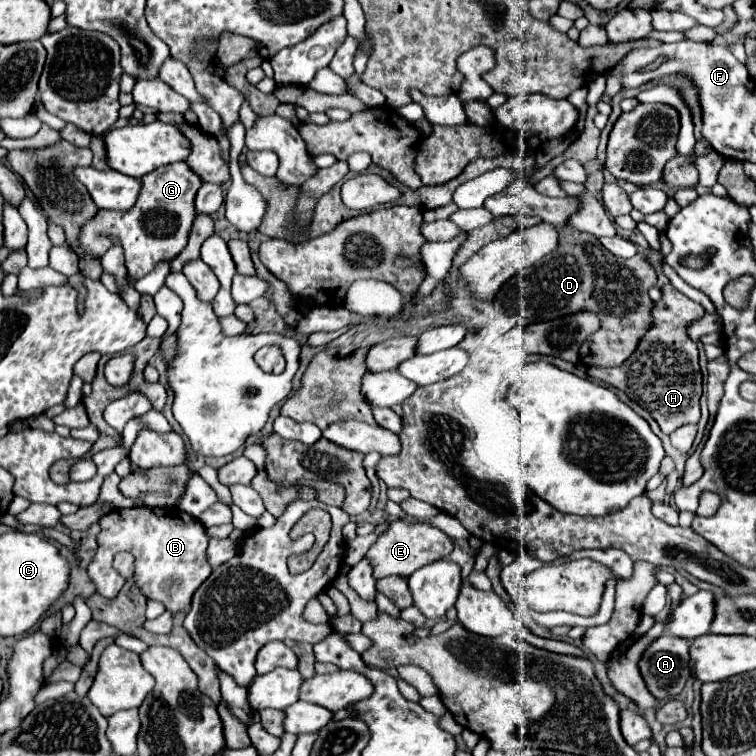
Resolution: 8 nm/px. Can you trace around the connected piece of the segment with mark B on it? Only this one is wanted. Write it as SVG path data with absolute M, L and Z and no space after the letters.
M130 507L114 509L108 517L100 519L102 531L98 533L98 551L92 563L86 567L96 589L104 597L116 597L120 591L120 575L112 567L112 559L118 551L132 551L136 557L136 583L148 599L162 601L172 613L188 611L188 601L192 593L208 579L212 567L206 561L208 537L204 525L174 509L154 509L154 507Z

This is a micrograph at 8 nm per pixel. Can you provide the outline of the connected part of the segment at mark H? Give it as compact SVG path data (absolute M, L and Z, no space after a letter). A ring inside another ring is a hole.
M670 283L662 287L662 297L652 307L652 327L640 339L636 351L620 367L590 367L588 375L604 381L620 391L624 391L634 403L644 407L660 425L660 429L670 435L682 425L700 421L700 397L702 397L702 373L698 367L698 347L688 337L686 327L698 321L706 311L702 305L690 301L686 295L676 291ZM660 343L666 349L666 355L672 355L672 377L666 365L658 363L652 357L654 345Z

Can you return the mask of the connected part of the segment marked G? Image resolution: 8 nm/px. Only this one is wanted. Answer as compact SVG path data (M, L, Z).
M172 163L168 167L160 167L142 177L142 191L136 205L130 211L98 211L98 215L88 221L80 233L80 243L86 253L102 257L110 247L110 235L118 235L126 255L126 269L130 277L140 279L148 275L154 265L162 259L174 259L180 255L184 245L188 243L188 233L192 221L196 217L194 197L200 189L202 179L190 169L188 163Z

